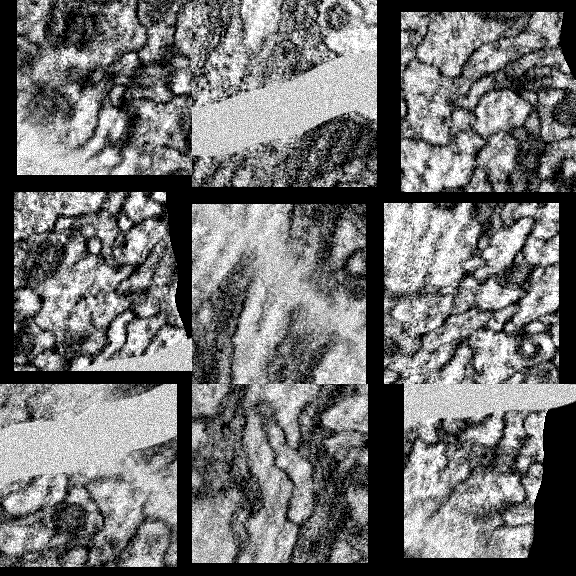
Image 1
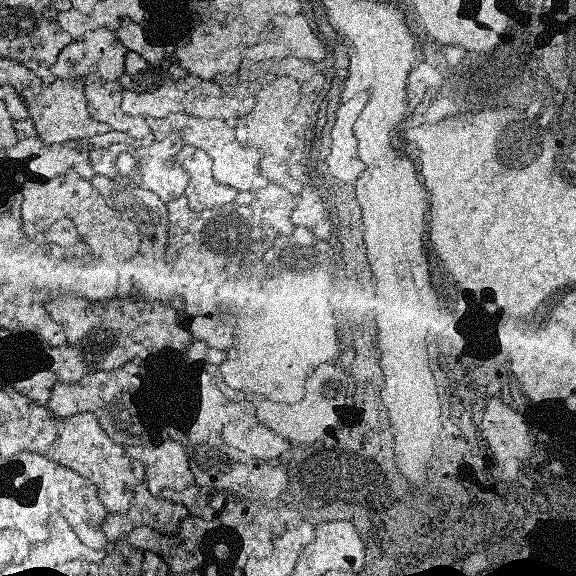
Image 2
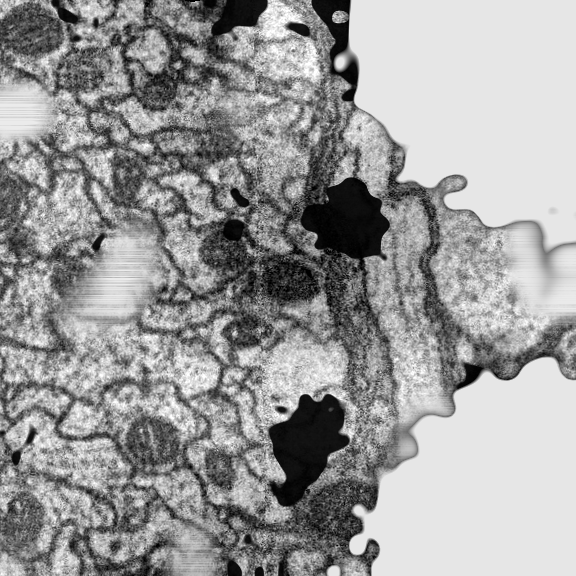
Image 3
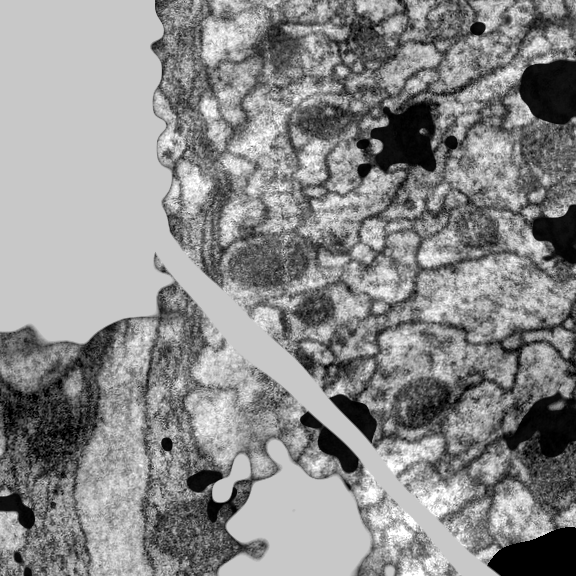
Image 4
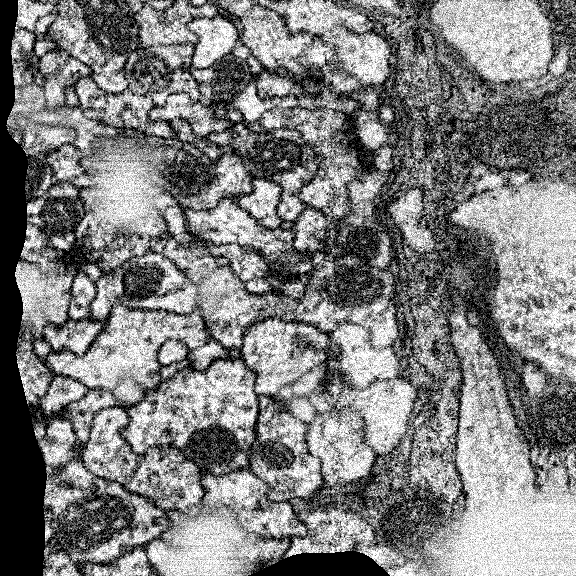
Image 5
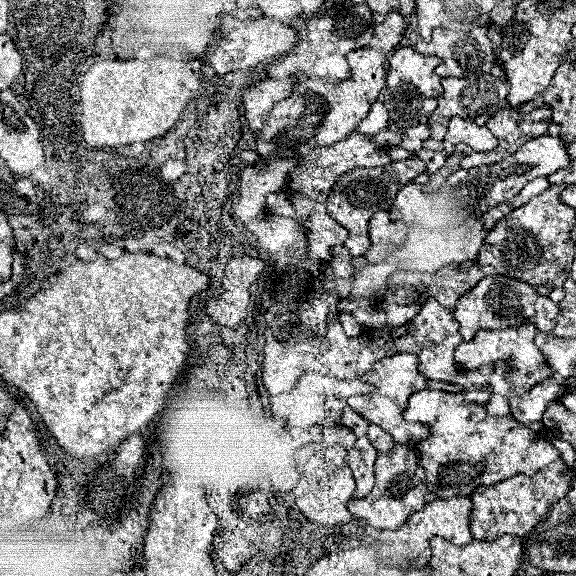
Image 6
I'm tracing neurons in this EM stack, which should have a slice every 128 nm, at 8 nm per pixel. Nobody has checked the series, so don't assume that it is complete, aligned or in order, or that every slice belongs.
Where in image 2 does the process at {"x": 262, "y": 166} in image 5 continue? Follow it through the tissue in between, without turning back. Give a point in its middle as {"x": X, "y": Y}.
{"x": 236, "y": 167}

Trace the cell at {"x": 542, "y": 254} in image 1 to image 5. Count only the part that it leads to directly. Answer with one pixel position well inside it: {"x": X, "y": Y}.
{"x": 154, "y": 72}

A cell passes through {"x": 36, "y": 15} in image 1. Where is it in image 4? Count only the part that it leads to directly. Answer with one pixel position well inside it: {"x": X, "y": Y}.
{"x": 287, "y": 206}

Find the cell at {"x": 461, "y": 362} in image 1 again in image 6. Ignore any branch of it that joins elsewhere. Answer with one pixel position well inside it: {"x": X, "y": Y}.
{"x": 386, "y": 236}

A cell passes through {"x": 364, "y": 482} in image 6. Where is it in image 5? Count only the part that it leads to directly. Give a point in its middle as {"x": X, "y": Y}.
{"x": 300, "y": 408}

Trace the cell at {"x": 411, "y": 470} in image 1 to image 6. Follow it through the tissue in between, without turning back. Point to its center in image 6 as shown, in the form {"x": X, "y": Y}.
{"x": 513, "y": 507}

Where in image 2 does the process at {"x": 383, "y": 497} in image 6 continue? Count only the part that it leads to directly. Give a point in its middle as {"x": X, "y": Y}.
{"x": 214, "y": 465}

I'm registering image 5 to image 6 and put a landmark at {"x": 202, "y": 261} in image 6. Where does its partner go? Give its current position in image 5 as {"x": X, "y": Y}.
{"x": 442, "y": 209}

